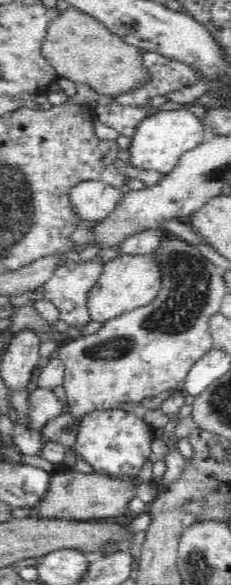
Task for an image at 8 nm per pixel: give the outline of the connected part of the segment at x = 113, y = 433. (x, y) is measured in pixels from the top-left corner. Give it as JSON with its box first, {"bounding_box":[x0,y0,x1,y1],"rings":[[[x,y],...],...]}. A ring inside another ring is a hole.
{"bounding_box":[73,409,155,477],"rings":[[[122,409],[97,410],[82,417],[73,448],[93,467],[94,473],[136,477],[151,455],[151,443],[155,438],[154,429],[136,414]]]}

